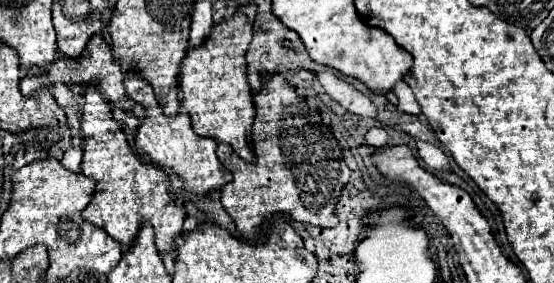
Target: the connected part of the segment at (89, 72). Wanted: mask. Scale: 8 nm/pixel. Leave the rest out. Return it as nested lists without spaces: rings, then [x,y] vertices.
[[[95,34],[89,40],[89,46],[85,46],[85,54],[81,54],[81,58],[77,58],[75,66],[49,66],[45,70],[31,70],[25,74],[25,78],[21,78],[19,88],[23,96],[33,94],[35,90],[43,88],[43,86],[51,86],[55,82],[63,82],[63,84],[83,84],[83,86],[91,86],[95,90],[101,90],[101,94],[107,98],[107,102],[111,102],[113,106],[119,106],[123,110],[131,110],[137,118],[141,118],[145,114],[145,108],[133,100],[127,98],[125,88],[123,88],[123,70],[119,64],[115,64],[111,46],[105,42],[105,38],[101,34]]]

